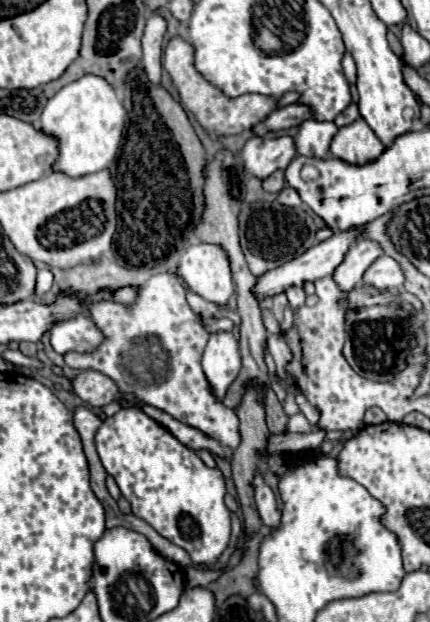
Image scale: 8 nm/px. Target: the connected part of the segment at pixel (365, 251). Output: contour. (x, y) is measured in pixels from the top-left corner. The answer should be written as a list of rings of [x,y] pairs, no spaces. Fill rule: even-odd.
[[[366,238],[366,240],[356,242],[356,246],[348,250],[344,262],[334,270],[334,278],[340,290],[352,290],[356,284],[360,284],[368,266],[382,254],[384,254],[382,246],[374,240]]]

